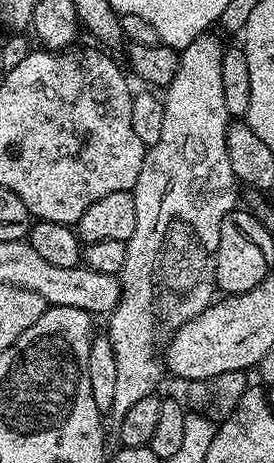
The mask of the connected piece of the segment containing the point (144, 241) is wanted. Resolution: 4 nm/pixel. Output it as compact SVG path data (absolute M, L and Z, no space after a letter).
M206 32L180 51L175 80L171 80L171 84L163 90L165 96L161 107L159 142L146 149L143 172L139 172L139 180L131 191L135 200L135 232L131 232L125 243L127 260L119 275L121 299L107 318L107 336L119 368L115 404L111 411L113 422L117 424L123 416L127 416L127 408L131 408L131 404L158 389L156 386L161 382L161 370L163 374L159 348L164 347L174 332L183 328L183 324L212 306L218 293L219 228L223 228L223 216L230 214L238 205L239 191L231 160L227 160L227 132L231 119L227 103L223 100L223 56L226 49L226 43L221 43L213 32Z

